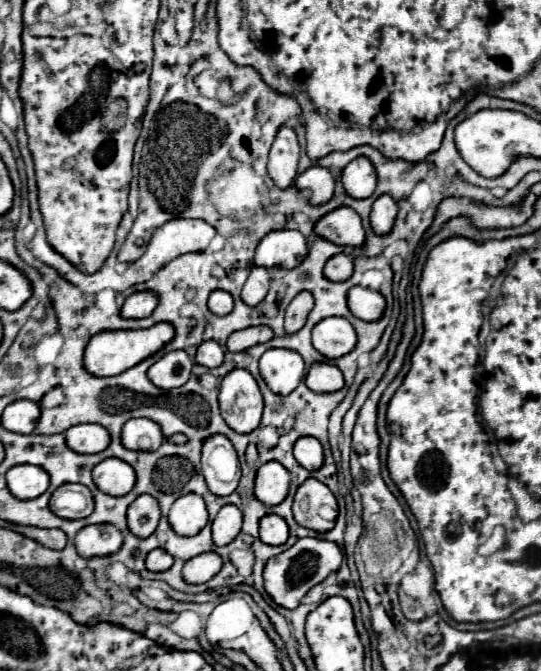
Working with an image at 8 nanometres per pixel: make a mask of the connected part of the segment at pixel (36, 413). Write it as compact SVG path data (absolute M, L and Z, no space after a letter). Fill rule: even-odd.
M17 400L5 408L1 422L11 432L31 434L39 422L39 416L41 416L41 408L37 402Z

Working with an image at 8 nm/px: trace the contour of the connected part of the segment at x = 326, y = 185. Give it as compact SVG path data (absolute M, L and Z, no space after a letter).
M311 166L303 174L295 178L295 188L297 190L309 190L309 204L311 206L321 206L333 198L333 176L327 168L321 166Z

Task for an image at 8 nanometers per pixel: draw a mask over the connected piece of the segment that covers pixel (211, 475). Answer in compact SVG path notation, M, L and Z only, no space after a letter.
M217 434L205 440L201 454L201 472L215 496L229 496L237 490L241 466L233 444L225 436Z

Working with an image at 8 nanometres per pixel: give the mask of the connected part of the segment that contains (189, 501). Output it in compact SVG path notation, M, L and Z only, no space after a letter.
M185 494L175 500L169 510L169 524L179 536L195 536L207 524L207 506L203 496Z

